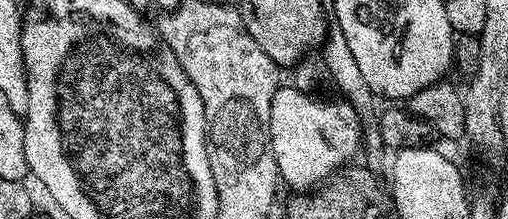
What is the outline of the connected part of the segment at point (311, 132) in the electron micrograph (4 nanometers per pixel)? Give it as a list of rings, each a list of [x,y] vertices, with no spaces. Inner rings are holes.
[[[286,84],[272,96],[270,113],[270,143],[276,156],[278,176],[283,183],[291,186],[294,192],[310,192],[321,187],[332,174],[337,174],[351,160],[357,159],[363,145],[363,124],[353,110],[352,104],[345,100],[321,102],[313,93],[302,93],[293,85]]]

